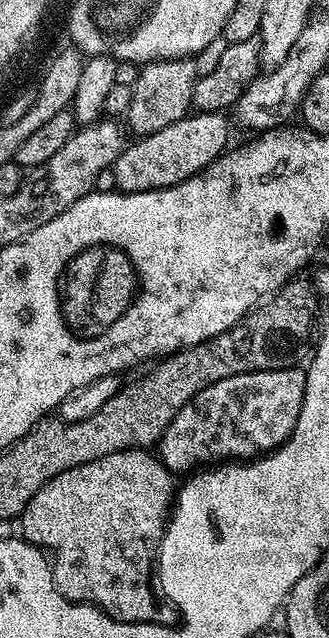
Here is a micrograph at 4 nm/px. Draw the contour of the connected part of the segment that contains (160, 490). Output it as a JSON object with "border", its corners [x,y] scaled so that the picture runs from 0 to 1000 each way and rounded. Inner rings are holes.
{"border":[[[444,704],[371,705],[343,708],[343,715],[307,715],[307,721],[271,721],[271,727],[161,746],[161,752],[88,784],[64,807],[67,842],[122,862],[149,865],[161,909],[213,944],[289,950],[371,975],[474,973],[465,882],[532,785],[532,749],[508,729]]]}

